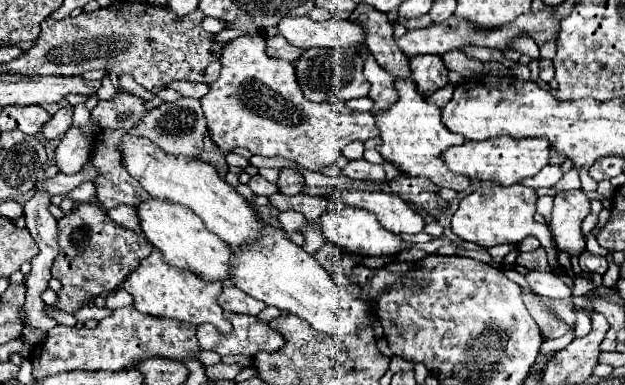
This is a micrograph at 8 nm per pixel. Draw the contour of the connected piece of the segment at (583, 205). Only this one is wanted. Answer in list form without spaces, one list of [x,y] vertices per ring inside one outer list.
[[[583,190],[561,192],[555,196],[549,226],[553,230],[553,238],[557,242],[559,252],[579,256],[587,250],[581,232],[581,222],[587,214],[589,214],[589,198]]]

